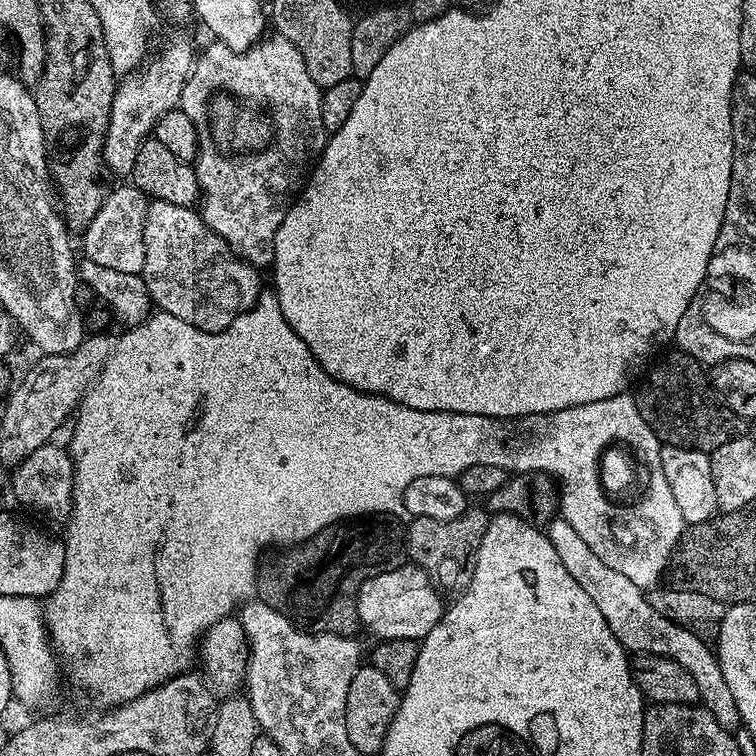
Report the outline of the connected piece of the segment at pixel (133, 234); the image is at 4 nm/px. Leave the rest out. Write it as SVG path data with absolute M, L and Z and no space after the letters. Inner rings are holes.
M127 187L116 188L113 192L111 189L105 195L102 206L83 229L83 255L98 262L98 266L107 266L109 270L118 270L122 274L140 274L146 255L143 245L143 224L146 222L150 200L139 188Z

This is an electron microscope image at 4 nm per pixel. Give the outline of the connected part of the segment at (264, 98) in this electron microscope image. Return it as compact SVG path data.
M279 34L265 35L245 52L235 52L233 48L227 48L225 44L212 42L212 45L201 56L199 53L195 57L192 72L184 83L178 108L179 111L188 115L196 131L194 169L196 181L200 187L198 213L201 219L204 220L206 227L212 230L214 234L220 235L232 252L257 270L267 269L271 265L274 258L274 238L278 234L278 226L282 226L282 218L288 213L288 207L292 205L298 189L305 183L314 161L323 152L324 146L328 142L330 133L322 126L321 91L321 88L314 82L314 78L310 78L310 70L306 70L306 62L302 62L302 54L296 49L294 42L290 42L285 36Z

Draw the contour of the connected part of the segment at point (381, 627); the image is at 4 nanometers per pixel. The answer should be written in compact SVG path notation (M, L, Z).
M411 562L389 572L383 572L364 581L360 593L356 595L356 609L363 631L381 640L423 640L430 630L441 620L445 611L445 601L440 601L441 593L426 572Z

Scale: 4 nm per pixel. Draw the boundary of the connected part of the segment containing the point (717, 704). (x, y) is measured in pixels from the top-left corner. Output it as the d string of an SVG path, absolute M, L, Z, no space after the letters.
M555 517L547 525L546 531L562 566L573 575L575 582L593 600L594 606L598 606L602 618L606 618L606 626L614 630L614 638L622 642L624 649L632 654L668 656L678 662L678 666L686 666L686 670L694 674L694 682L698 682L699 703L710 714L714 714L718 726L729 730L736 730L736 727L739 729L742 721L738 714L738 702L734 702L734 693L730 691L726 677L722 675L720 659L717 658L713 645L698 638L698 634L686 630L686 626L678 626L670 622L670 618L662 618L662 614L658 614L658 610L650 606L645 589L634 586L630 578L618 574L618 570L613 570L611 566L606 566L606 562L602 562L600 556L590 550L590 546L583 542L563 517Z

